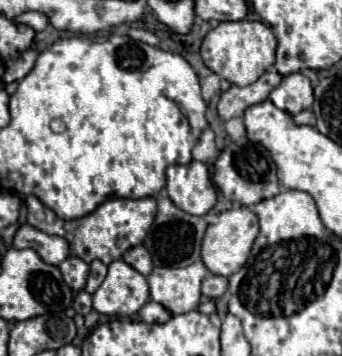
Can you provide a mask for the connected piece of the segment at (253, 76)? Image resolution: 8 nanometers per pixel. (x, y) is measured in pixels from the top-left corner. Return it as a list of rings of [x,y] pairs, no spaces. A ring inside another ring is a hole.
[[[243,19],[243,21],[219,23],[215,29],[211,29],[203,39],[201,59],[221,79],[227,79],[233,85],[249,85],[257,81],[265,73],[265,69],[275,63],[275,49],[277,39],[269,25],[261,21]]]

